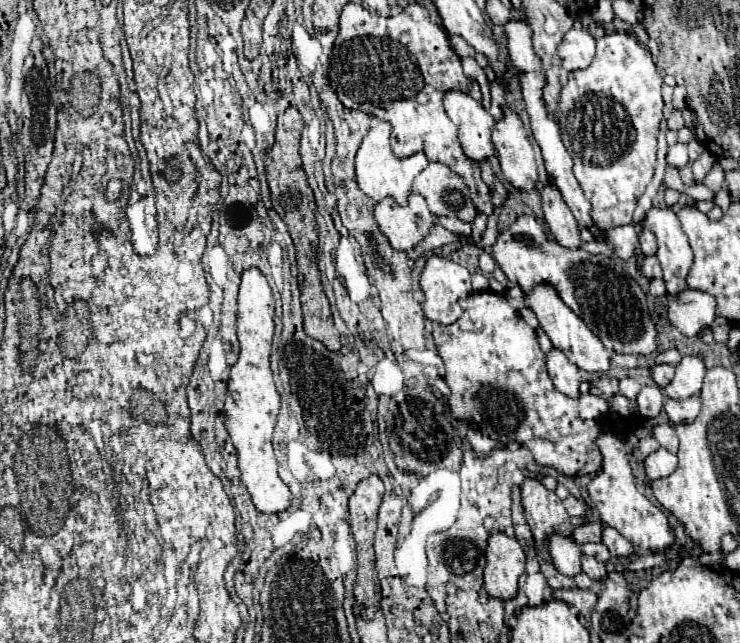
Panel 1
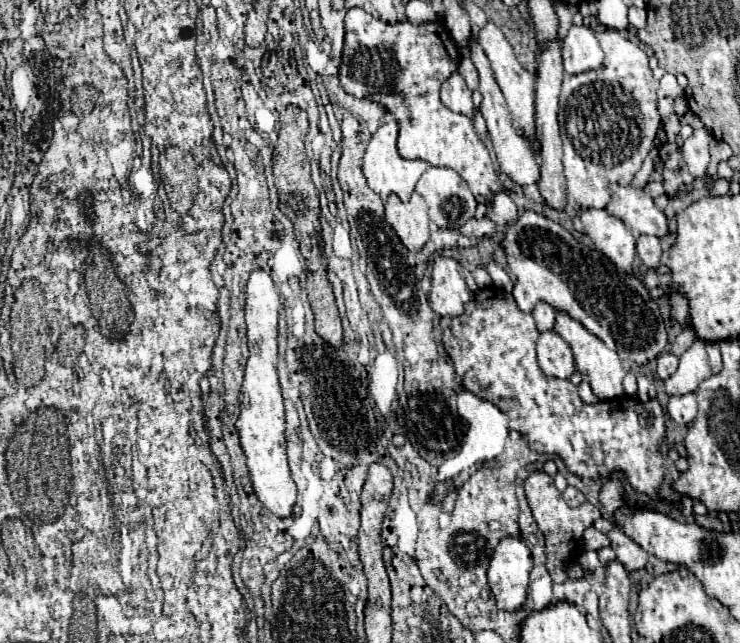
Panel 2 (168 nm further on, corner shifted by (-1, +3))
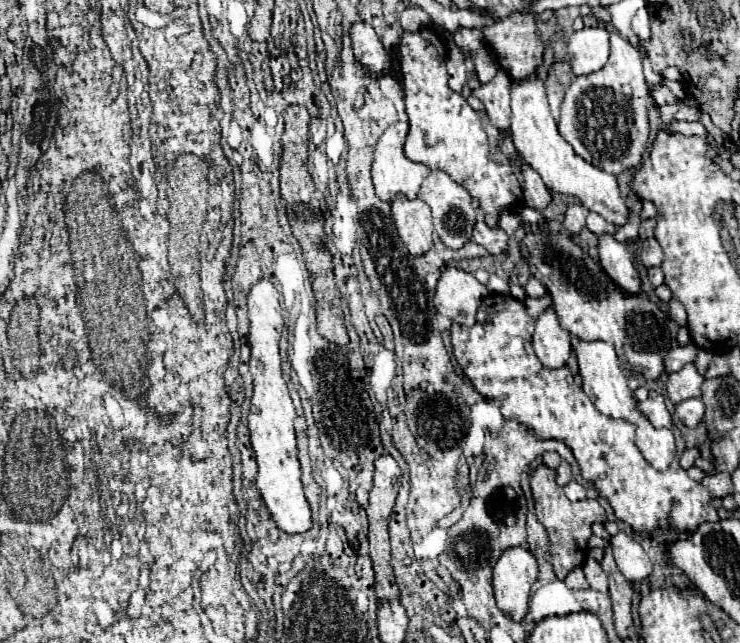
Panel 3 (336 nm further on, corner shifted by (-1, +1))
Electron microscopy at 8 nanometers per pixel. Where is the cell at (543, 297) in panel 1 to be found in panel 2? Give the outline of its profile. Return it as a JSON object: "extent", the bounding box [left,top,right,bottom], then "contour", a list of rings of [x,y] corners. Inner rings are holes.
{"extent":[554,312,626,400],"contour":[[[556,312],[554,330],[572,346],[576,370],[582,374],[582,380],[590,384],[590,388],[598,396],[598,400],[612,400],[612,398],[620,398],[624,394],[622,378],[624,378],[626,372],[624,372],[622,360],[618,358],[618,354],[614,350],[610,350],[602,340],[598,340],[598,336],[594,336],[592,332],[588,332],[580,322],[572,320],[564,312]]]}

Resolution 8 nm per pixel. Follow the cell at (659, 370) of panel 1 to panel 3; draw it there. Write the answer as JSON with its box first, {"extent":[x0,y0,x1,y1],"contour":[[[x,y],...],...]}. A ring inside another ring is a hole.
{"extent":[664,344,698,374],"contour":[[[688,344],[688,346],[678,346],[678,348],[670,350],[670,352],[664,356],[664,366],[666,366],[666,372],[668,372],[668,374],[678,372],[684,364],[694,362],[694,360],[696,360],[696,354],[698,354],[698,348],[696,348],[694,344]]]}

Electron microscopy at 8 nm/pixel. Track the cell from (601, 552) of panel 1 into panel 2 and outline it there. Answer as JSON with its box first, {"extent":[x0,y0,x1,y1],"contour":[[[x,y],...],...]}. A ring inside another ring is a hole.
{"extent":[584,526,610,550],"contour":[[[590,526],[588,530],[584,530],[584,548],[586,550],[600,550],[604,546],[610,546],[606,534],[602,534],[600,530],[596,530],[594,526]]]}

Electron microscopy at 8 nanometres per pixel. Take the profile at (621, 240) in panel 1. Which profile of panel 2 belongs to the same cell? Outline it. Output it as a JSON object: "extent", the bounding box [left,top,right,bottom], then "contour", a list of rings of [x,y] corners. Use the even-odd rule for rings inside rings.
{"extent":[580,210,636,274],"contour":[[[582,210],[580,220],[596,248],[610,258],[618,270],[630,274],[636,256],[636,240],[624,222],[610,216],[606,210]]]}

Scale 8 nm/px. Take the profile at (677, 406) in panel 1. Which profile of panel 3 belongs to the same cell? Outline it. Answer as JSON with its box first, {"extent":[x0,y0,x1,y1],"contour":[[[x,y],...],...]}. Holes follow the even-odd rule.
{"extent":[676,398,704,428],"contour":[[[690,398],[690,400],[682,400],[680,404],[676,404],[676,418],[682,420],[684,426],[688,426],[688,428],[696,428],[704,418],[702,400]]]}

